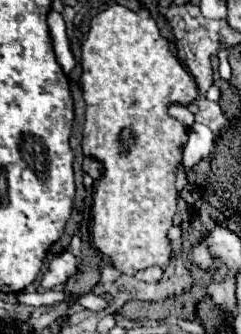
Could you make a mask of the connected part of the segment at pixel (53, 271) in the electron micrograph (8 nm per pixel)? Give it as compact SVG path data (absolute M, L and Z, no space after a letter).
M64 251L64 253L60 253L58 257L52 259L52 263L48 267L48 273L44 273L40 285L44 289L64 285L68 281L68 277L74 275L74 273L76 273L76 257L70 251Z

